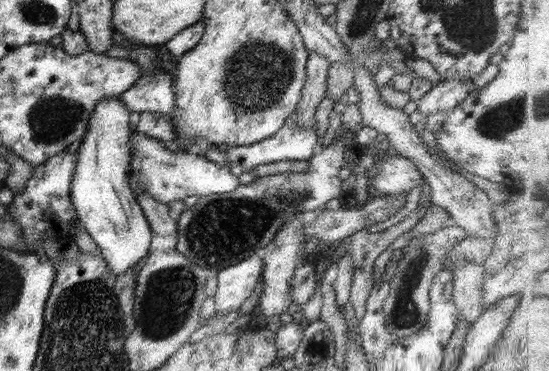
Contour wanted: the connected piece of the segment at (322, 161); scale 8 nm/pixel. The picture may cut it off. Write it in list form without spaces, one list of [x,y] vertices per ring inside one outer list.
[[[341,130],[336,142],[319,149],[310,158],[310,167],[305,172],[277,172],[255,178],[247,185],[240,184],[230,193],[200,197],[195,205],[182,212],[176,222],[175,250],[206,271],[220,271],[257,254],[259,249],[271,244],[287,219],[299,213],[309,216],[329,200],[340,198],[346,185],[339,179],[339,170],[344,164],[349,136],[349,131]]]

